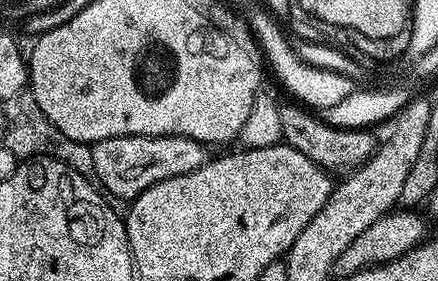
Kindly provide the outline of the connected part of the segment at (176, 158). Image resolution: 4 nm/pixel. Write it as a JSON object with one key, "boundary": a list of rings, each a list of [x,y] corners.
{"boundary":[[[111,137],[91,142],[94,178],[105,194],[131,199],[146,187],[198,171],[210,159],[209,150],[189,137]]]}

